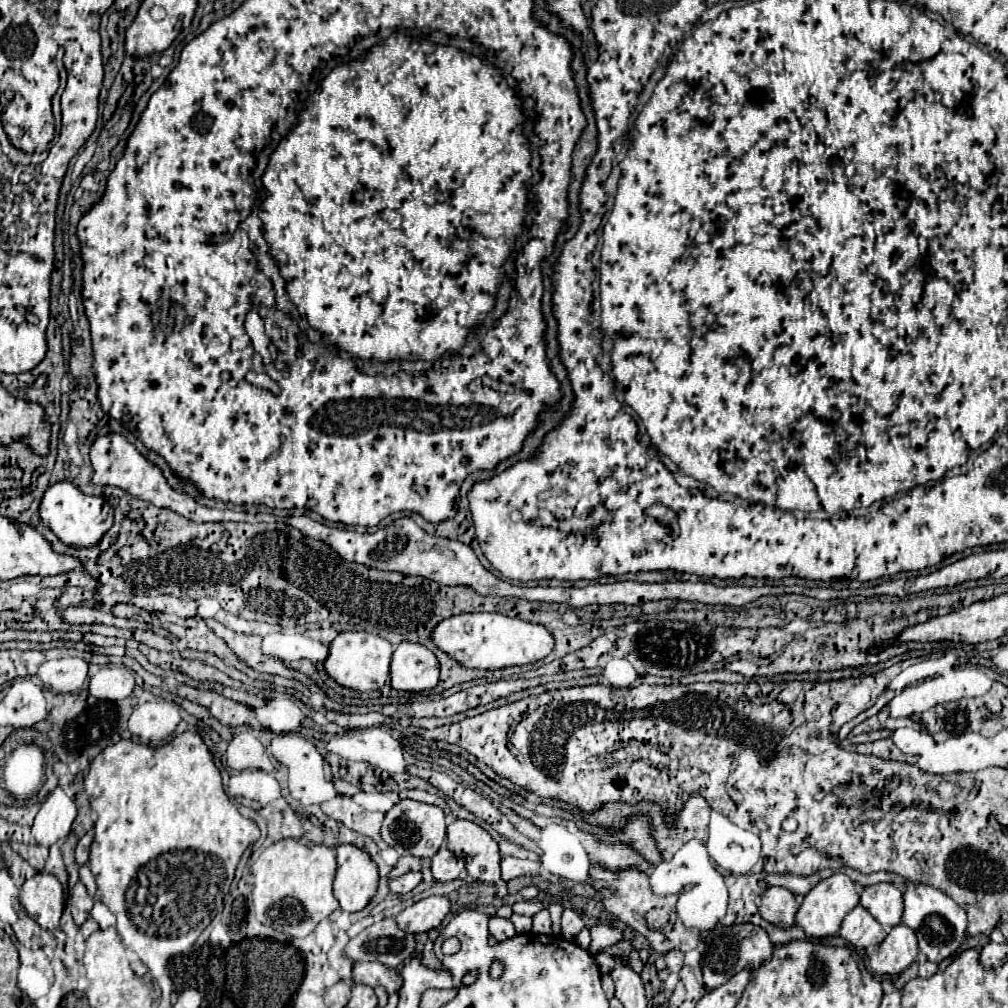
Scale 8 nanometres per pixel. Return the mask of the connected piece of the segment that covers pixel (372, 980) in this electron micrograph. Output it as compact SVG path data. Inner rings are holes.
M355 962L353 964L353 980L367 984L371 988L385 986L388 995L391 995L391 992L397 992L403 984L399 972L381 962Z

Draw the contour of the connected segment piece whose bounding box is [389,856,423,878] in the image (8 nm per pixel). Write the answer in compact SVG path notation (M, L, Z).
M403 856L399 860L399 864L389 872L389 878L395 878L395 876L403 876L411 870L423 870L423 860L421 858L415 858L415 856Z

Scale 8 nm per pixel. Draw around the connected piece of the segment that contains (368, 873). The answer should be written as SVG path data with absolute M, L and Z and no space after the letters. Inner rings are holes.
M343 844L337 848L337 876L335 876L335 898L339 900L341 908L345 912L359 912L363 910L371 898L377 892L377 866L375 862L369 858L367 852L359 850L357 846L351 844Z

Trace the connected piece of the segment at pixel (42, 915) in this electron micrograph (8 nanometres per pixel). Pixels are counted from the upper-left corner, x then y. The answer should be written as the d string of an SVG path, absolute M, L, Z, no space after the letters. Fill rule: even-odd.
M37 872L31 880L25 880L19 894L21 904L27 914L45 930L53 932L59 928L59 920L63 914L63 886L49 872Z

